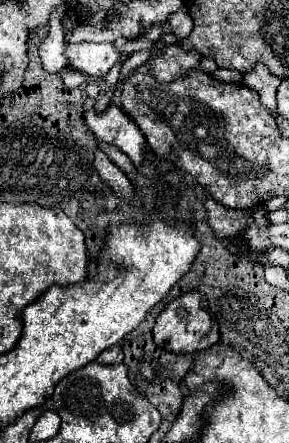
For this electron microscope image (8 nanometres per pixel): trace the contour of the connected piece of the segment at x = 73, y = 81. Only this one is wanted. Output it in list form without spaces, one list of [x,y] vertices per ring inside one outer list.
[[[65,67],[63,73],[61,73],[61,79],[63,79],[63,83],[65,83],[67,87],[79,87],[79,85],[85,81],[85,75],[79,73],[79,71],[75,71],[75,69]]]

